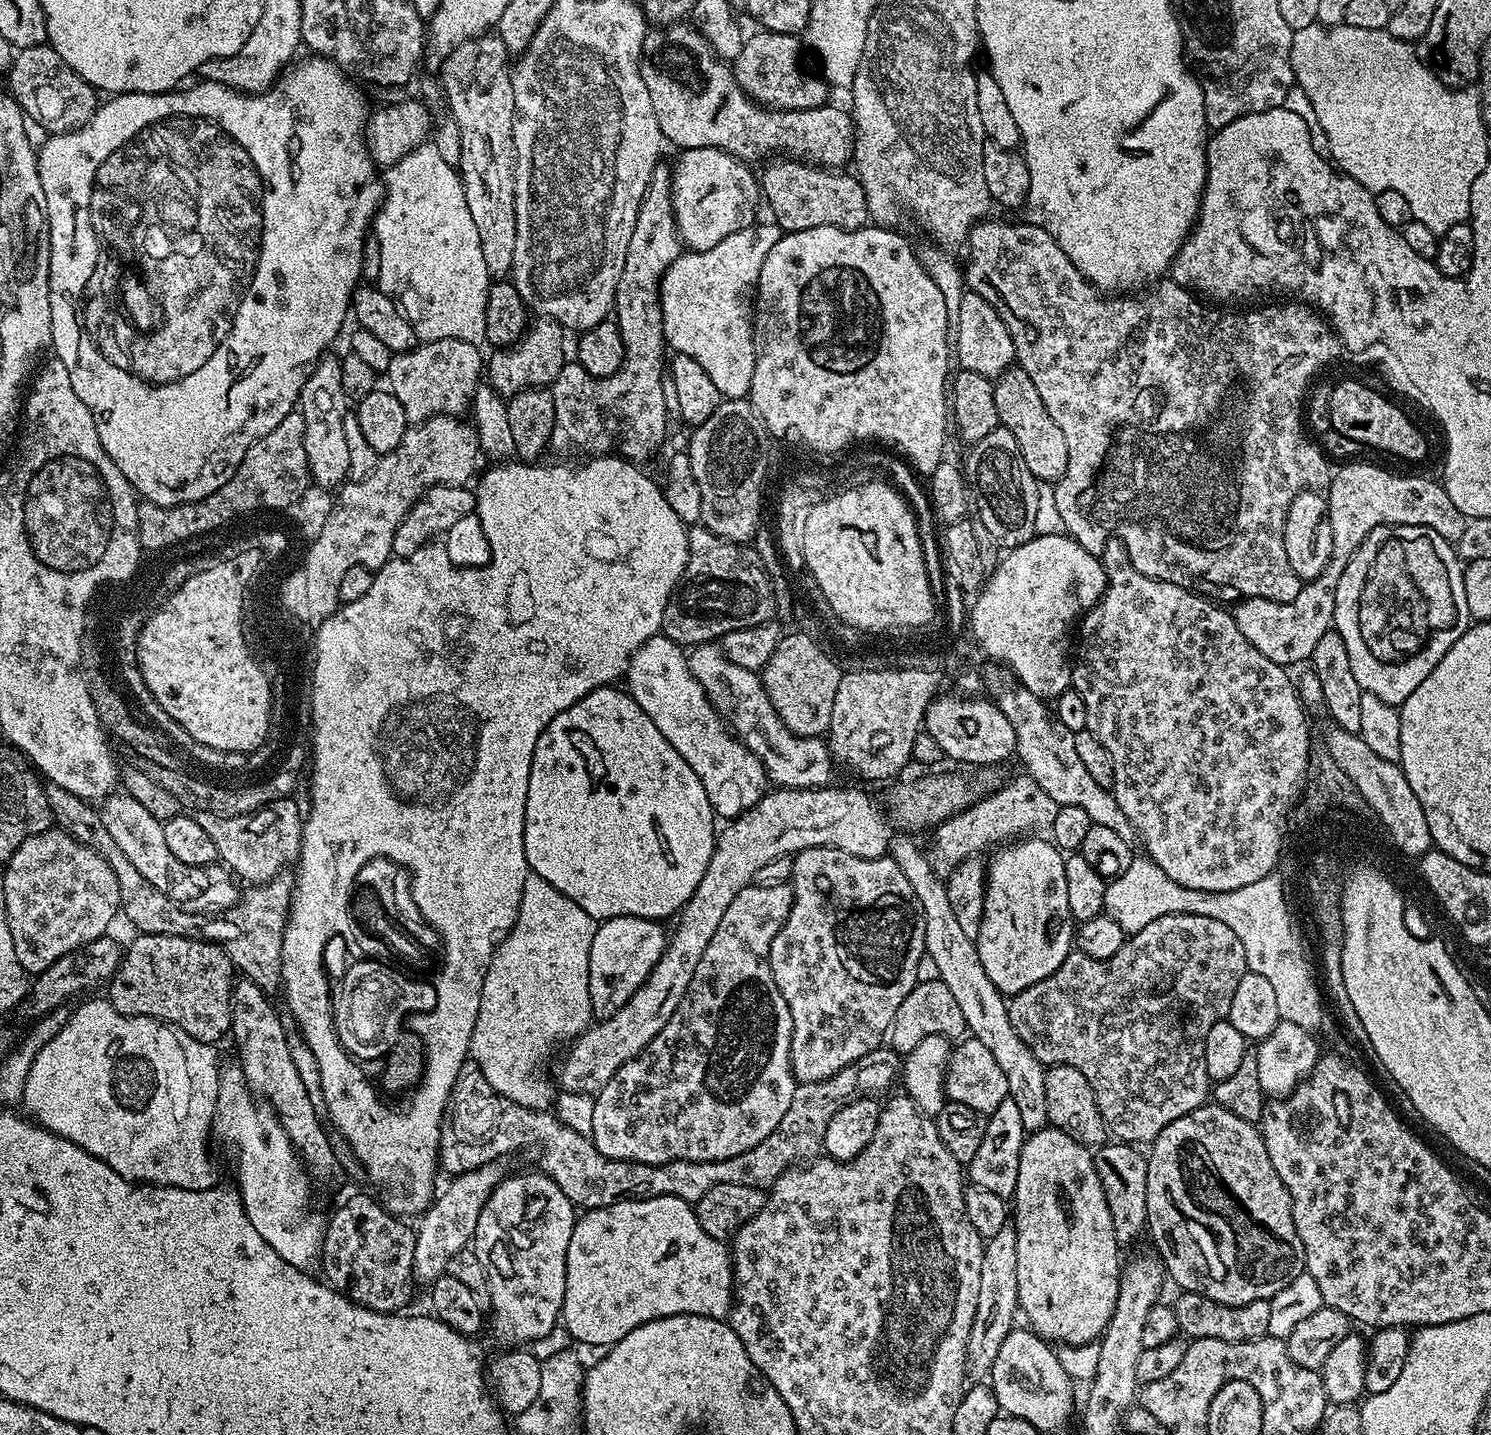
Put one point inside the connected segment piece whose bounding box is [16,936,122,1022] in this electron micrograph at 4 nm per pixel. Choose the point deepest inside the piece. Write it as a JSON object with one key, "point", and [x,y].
{"point":[95,963]}

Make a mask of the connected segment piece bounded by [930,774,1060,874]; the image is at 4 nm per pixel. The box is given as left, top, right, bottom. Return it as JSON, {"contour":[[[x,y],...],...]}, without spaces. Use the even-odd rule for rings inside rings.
{"contour":[[[1019,774],[1012,781],[1009,782],[1005,788],[1000,788],[997,792],[992,792],[983,795],[980,800],[975,804],[971,804],[966,810],[962,810],[958,814],[954,814],[948,820],[942,821],[937,824],[934,829],[934,835],[936,835],[936,845],[933,846],[932,852],[930,848],[930,859],[933,868],[937,872],[944,874],[949,870],[956,867],[970,856],[977,855],[982,852],[982,848],[986,847],[988,843],[996,842],[998,840],[1003,841],[1007,838],[1017,837],[1019,834],[1030,828],[1033,828],[1033,833],[1040,834],[1043,830],[1051,829],[1054,817],[1058,815],[1060,804],[1054,802],[1054,798],[1050,798],[1050,794],[1046,794],[1046,790],[1042,790],[1042,786],[1038,786],[1038,782],[1034,782],[1034,778],[1030,778],[1027,774]]]}

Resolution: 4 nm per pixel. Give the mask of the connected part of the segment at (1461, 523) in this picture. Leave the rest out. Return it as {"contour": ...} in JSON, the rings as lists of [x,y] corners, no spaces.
{"contour":[[[1344,464],[1340,469],[1335,469],[1334,475],[1331,477],[1330,483],[1326,489],[1326,499],[1328,502],[1328,517],[1330,518],[1330,530],[1332,531],[1332,557],[1326,566],[1326,570],[1322,570],[1322,574],[1318,574],[1318,578],[1307,581],[1301,587],[1298,598],[1294,598],[1288,604],[1282,602],[1274,602],[1270,598],[1258,598],[1257,596],[1245,596],[1239,601],[1237,608],[1231,609],[1232,617],[1236,623],[1236,628],[1242,630],[1242,638],[1246,638],[1246,642],[1250,642],[1250,646],[1254,646],[1254,650],[1258,650],[1258,654],[1266,654],[1266,658],[1270,658],[1270,662],[1275,664],[1283,664],[1285,666],[1293,666],[1292,664],[1300,664],[1311,661],[1314,654],[1314,645],[1322,638],[1322,634],[1326,634],[1333,627],[1332,619],[1334,618],[1334,598],[1338,590],[1338,578],[1342,578],[1342,570],[1346,570],[1346,566],[1350,562],[1350,558],[1358,550],[1358,546],[1370,534],[1370,530],[1374,530],[1383,524],[1405,524],[1406,526],[1426,526],[1430,530],[1434,530],[1438,534],[1442,534],[1442,538],[1457,542],[1465,530],[1469,517],[1462,514],[1462,510],[1458,510],[1458,506],[1454,506],[1454,502],[1450,502],[1450,494],[1446,494],[1443,483],[1427,480],[1424,476],[1399,476],[1396,472],[1387,472],[1384,468],[1379,468],[1376,464]]]}

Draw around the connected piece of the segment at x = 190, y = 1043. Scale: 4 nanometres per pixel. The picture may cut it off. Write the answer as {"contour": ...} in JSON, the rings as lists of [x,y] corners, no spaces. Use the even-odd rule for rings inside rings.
{"contour":[[[107,998],[92,1000],[88,1008],[80,1008],[76,1013],[73,1011],[68,1021],[62,1026],[62,1030],[58,1030],[58,1034],[54,1034],[54,1038],[46,1042],[42,1050],[38,1050],[30,1066],[30,1074],[26,1074],[22,1104],[23,1107],[28,1107],[27,1115],[41,1128],[82,1146],[82,1150],[106,1162],[106,1166],[122,1174],[122,1178],[176,1188],[181,1192],[206,1192],[215,1185],[212,1183],[216,1180],[216,1174],[212,1170],[212,1160],[208,1157],[208,1136],[210,1140],[212,1120],[216,1117],[217,1086],[220,1073],[218,1067],[216,1068],[216,1050],[213,1045],[203,1044],[200,1040],[183,1032],[175,1024],[153,1020],[150,1016],[124,1016],[118,1010],[114,1010],[114,1006]]]}

